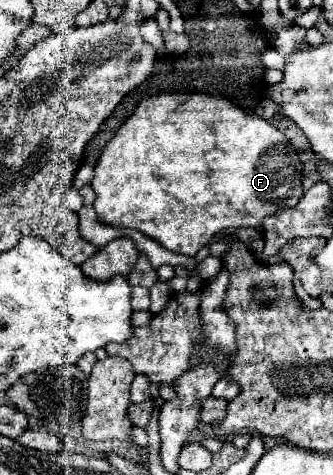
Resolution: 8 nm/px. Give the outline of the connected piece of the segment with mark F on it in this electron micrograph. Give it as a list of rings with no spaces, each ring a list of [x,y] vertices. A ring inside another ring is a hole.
[[[163,93],[163,95],[153,95],[145,101],[141,101],[133,115],[121,125],[121,129],[117,131],[117,135],[105,145],[101,159],[95,165],[95,175],[91,181],[93,191],[97,193],[97,199],[93,203],[99,221],[103,225],[111,225],[111,227],[123,227],[123,229],[137,229],[143,235],[151,237],[153,241],[157,241],[161,247],[173,251],[173,253],[181,253],[181,255],[189,255],[193,257],[203,245],[207,245],[211,241],[211,237],[219,231],[225,229],[237,229],[237,227],[261,227],[265,217],[271,217],[277,209],[283,207],[293,207],[301,195],[303,195],[303,187],[301,187],[301,163],[299,163],[299,155],[295,153],[295,149],[291,147],[291,143],[285,139],[285,135],[275,129],[273,125],[269,125],[265,119],[247,113],[245,109],[237,107],[231,99],[221,97],[221,95],[203,95],[203,93]]]

